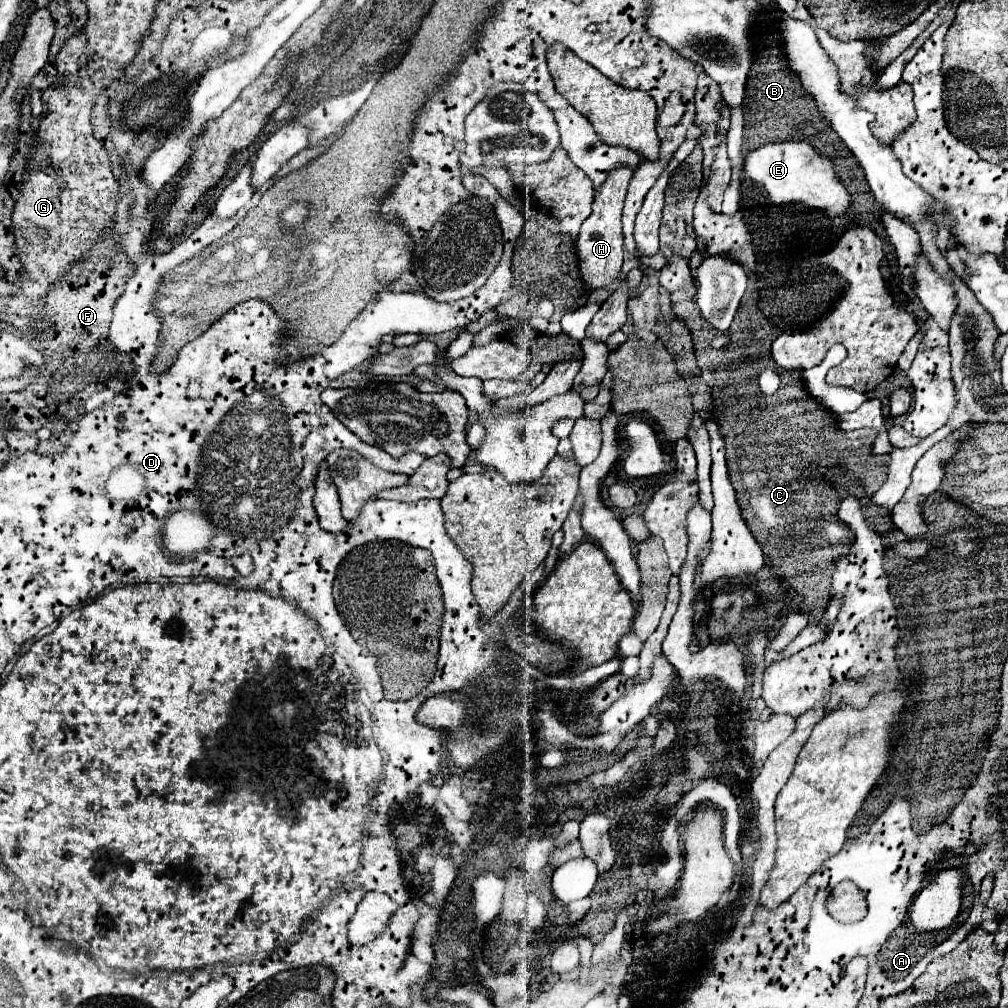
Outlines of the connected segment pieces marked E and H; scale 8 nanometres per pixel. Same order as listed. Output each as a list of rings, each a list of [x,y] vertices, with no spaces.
[[[779,142],[765,144],[745,156],[745,174],[759,182],[771,196],[773,204],[787,202],[805,202],[811,208],[829,210],[839,216],[849,206],[849,192],[835,176],[835,170],[829,158],[823,158],[807,142]]]
[[[625,166],[615,168],[601,190],[595,194],[593,212],[583,222],[579,238],[577,238],[577,250],[581,256],[581,272],[585,282],[591,288],[603,288],[609,282],[619,278],[619,270],[623,264],[623,232],[621,232],[621,212],[623,212],[623,200],[627,196],[627,186],[633,172]]]

